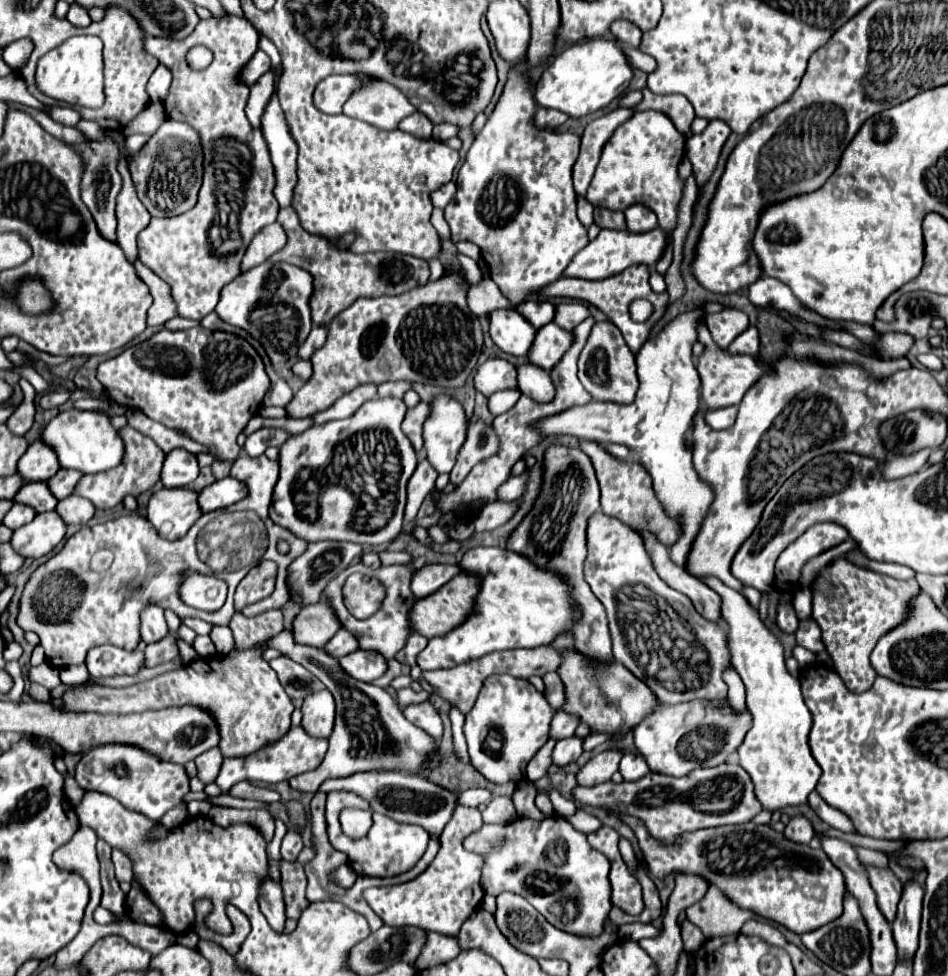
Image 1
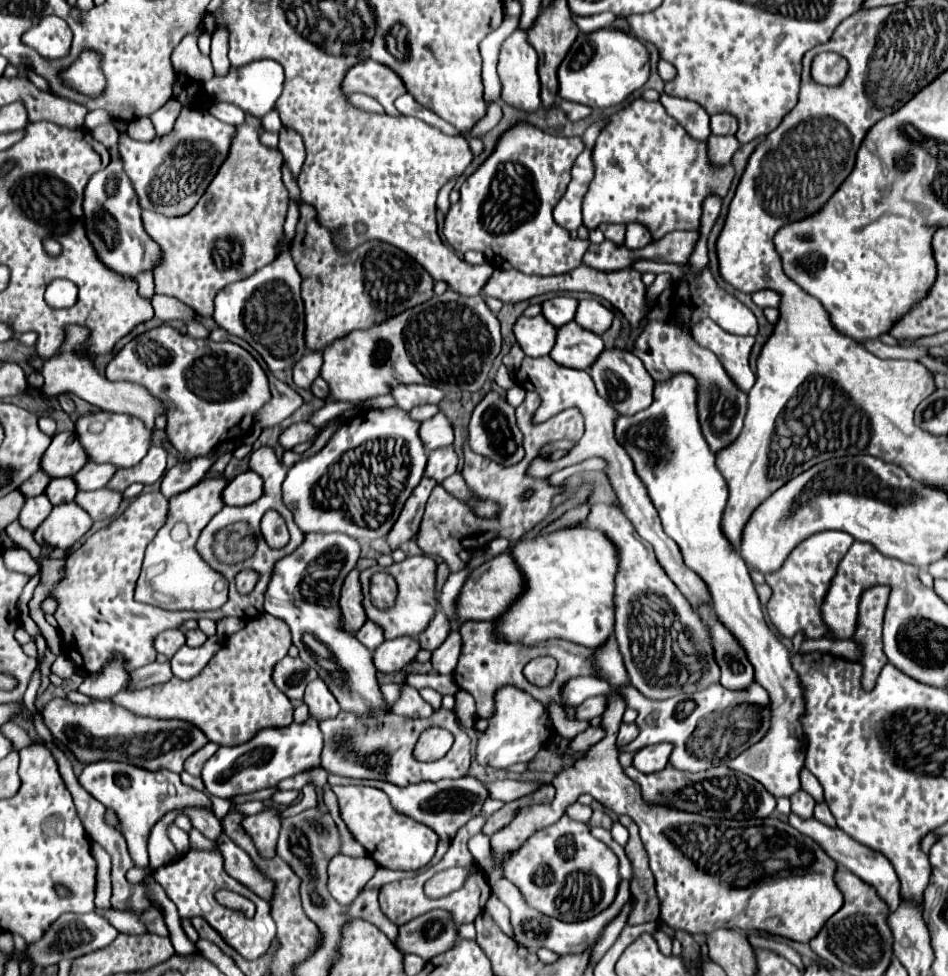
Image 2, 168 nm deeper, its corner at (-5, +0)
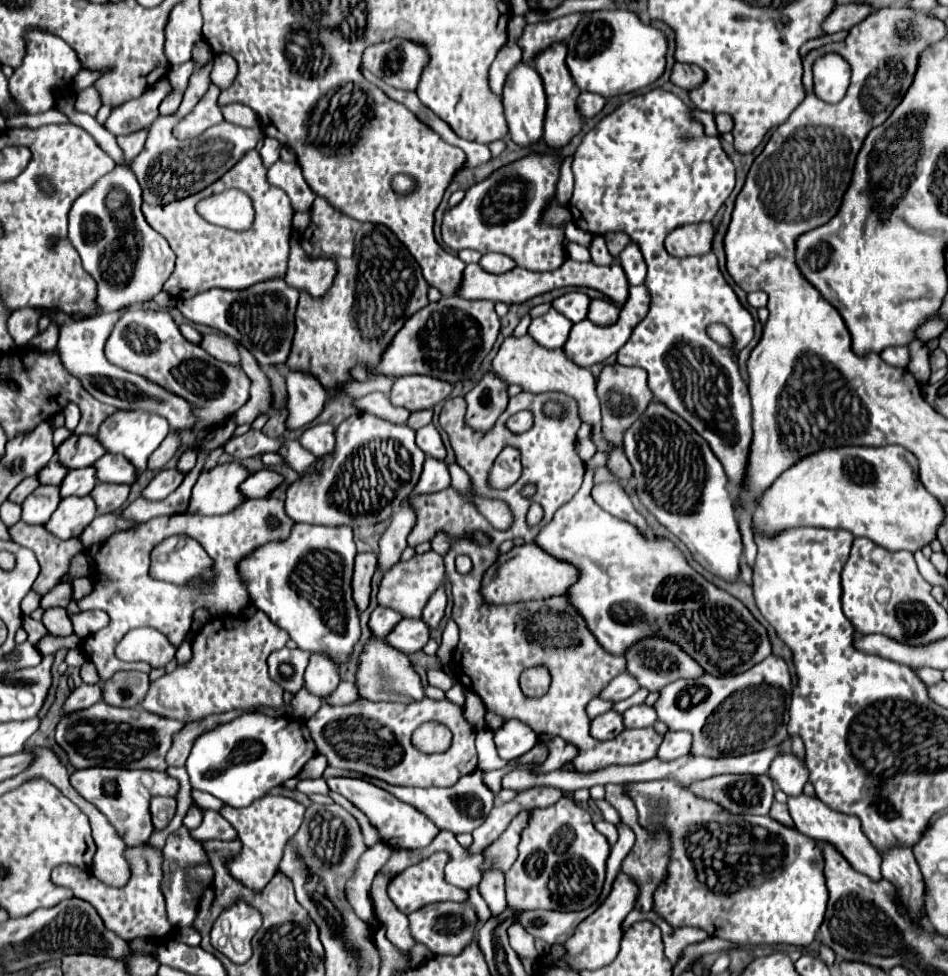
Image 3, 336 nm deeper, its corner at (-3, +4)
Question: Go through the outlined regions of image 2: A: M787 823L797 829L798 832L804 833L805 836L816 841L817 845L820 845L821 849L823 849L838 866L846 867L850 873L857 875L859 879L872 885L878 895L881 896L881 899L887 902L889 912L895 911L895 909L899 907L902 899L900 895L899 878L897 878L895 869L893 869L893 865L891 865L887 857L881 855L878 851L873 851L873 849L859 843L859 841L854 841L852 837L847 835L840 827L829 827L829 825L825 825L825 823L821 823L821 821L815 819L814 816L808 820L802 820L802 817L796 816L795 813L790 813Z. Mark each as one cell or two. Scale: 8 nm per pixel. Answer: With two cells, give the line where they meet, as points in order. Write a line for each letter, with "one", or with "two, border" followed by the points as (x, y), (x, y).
A: one

